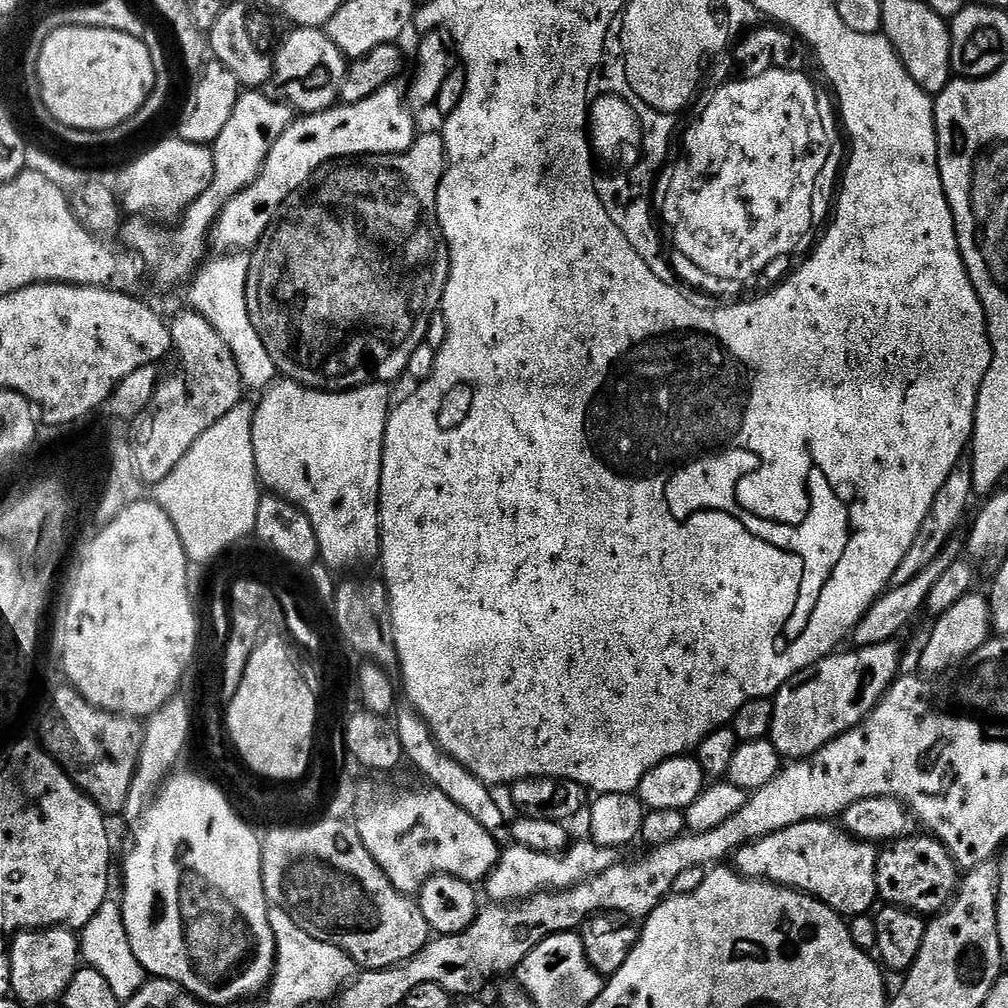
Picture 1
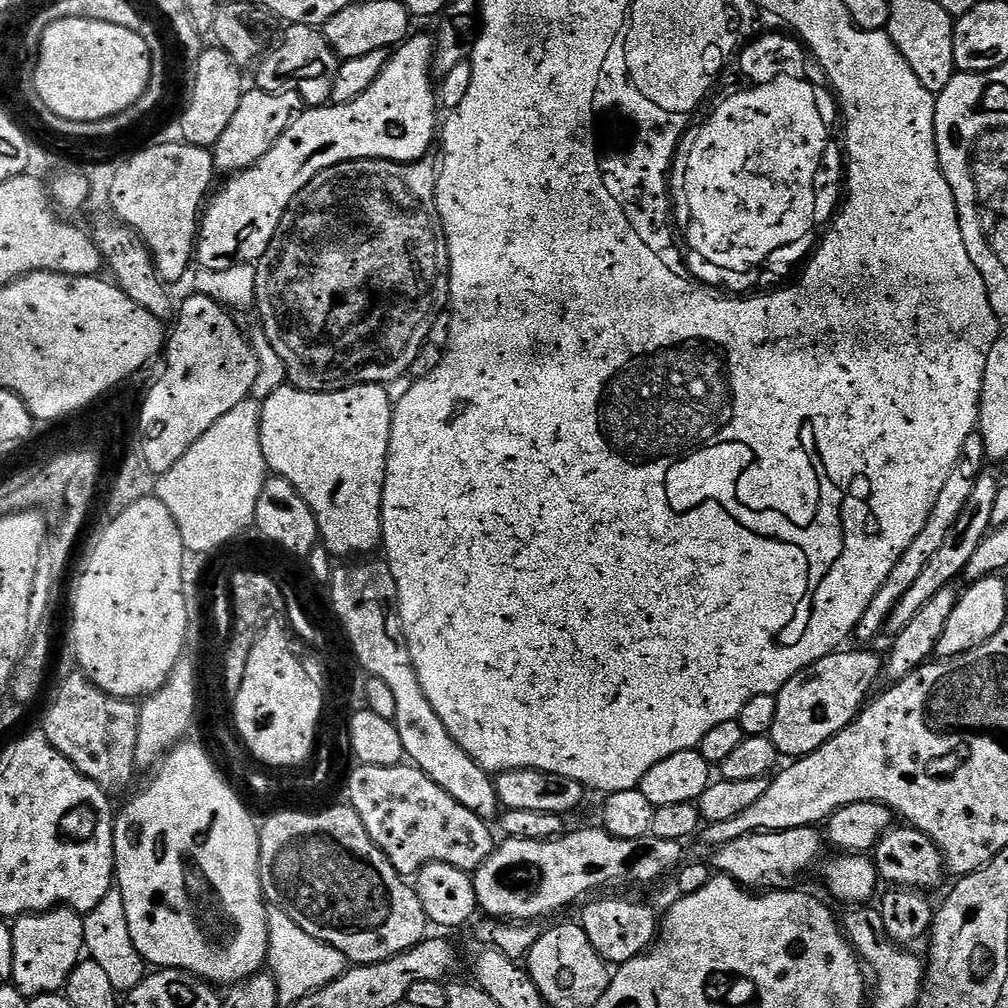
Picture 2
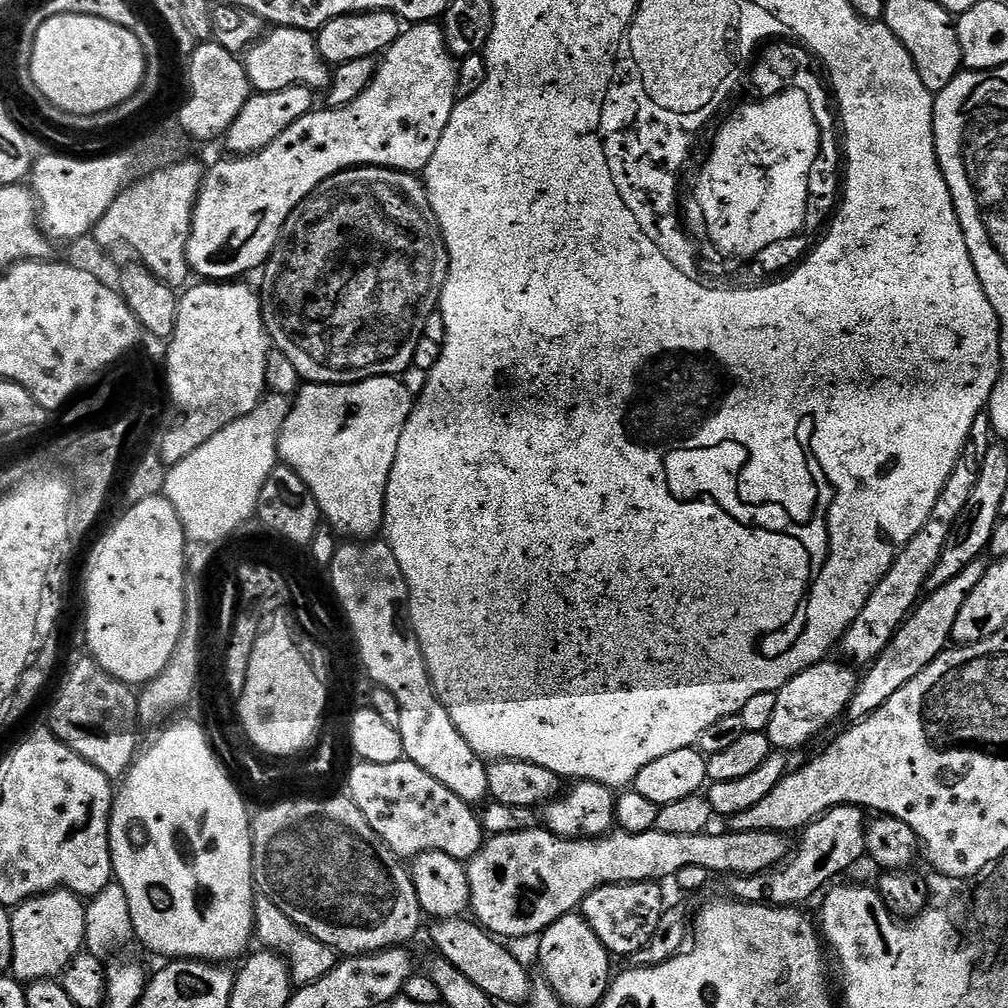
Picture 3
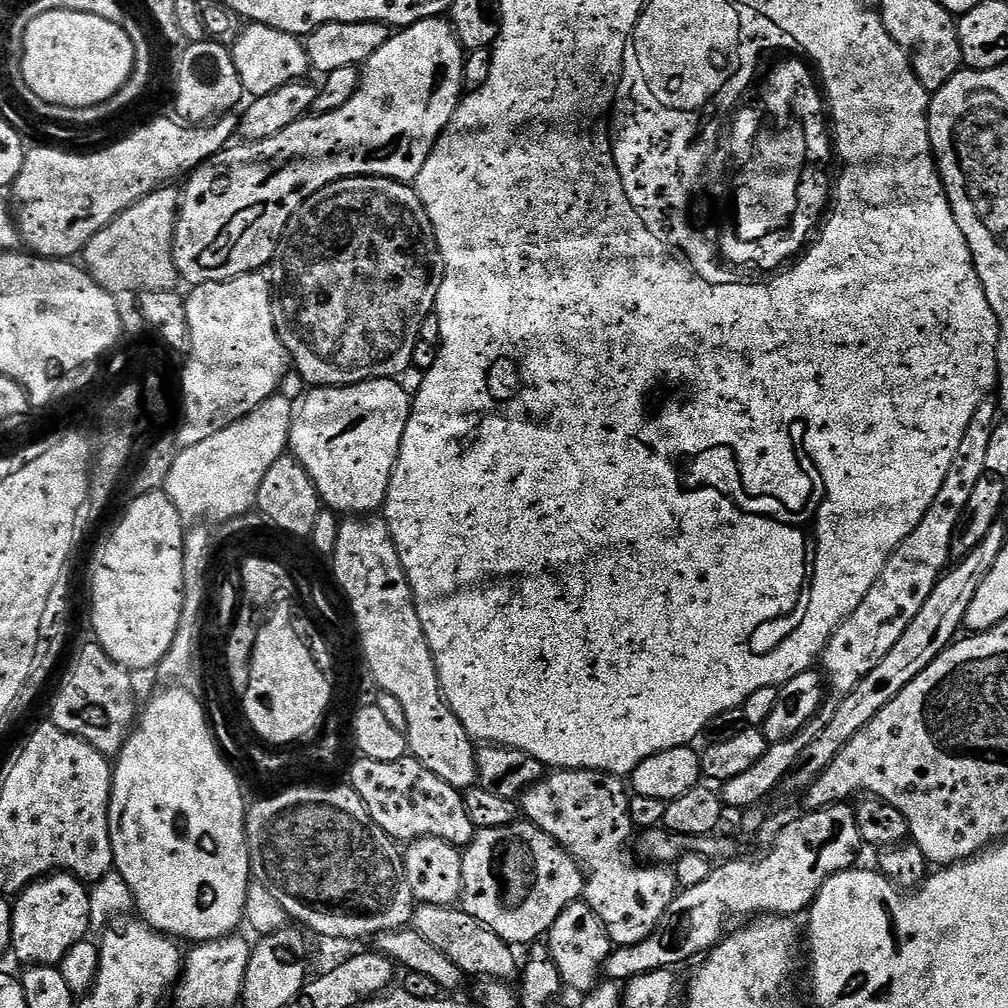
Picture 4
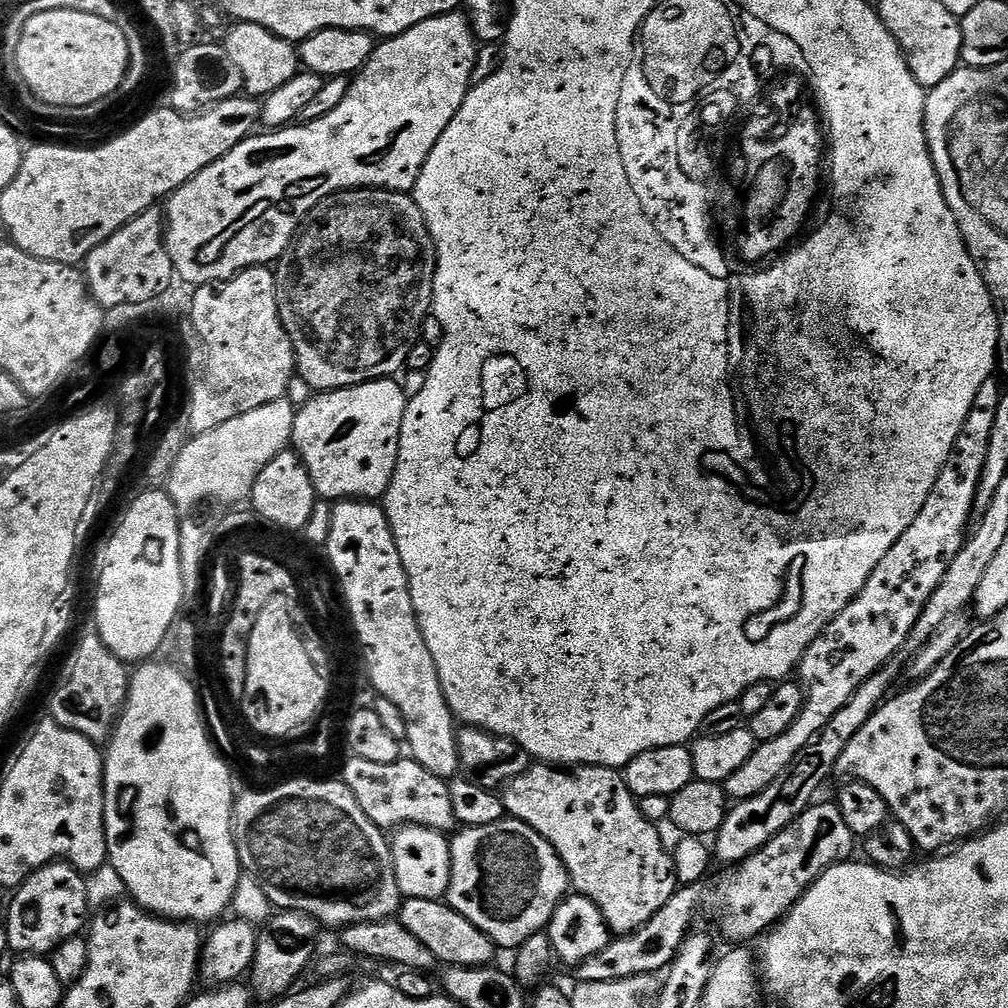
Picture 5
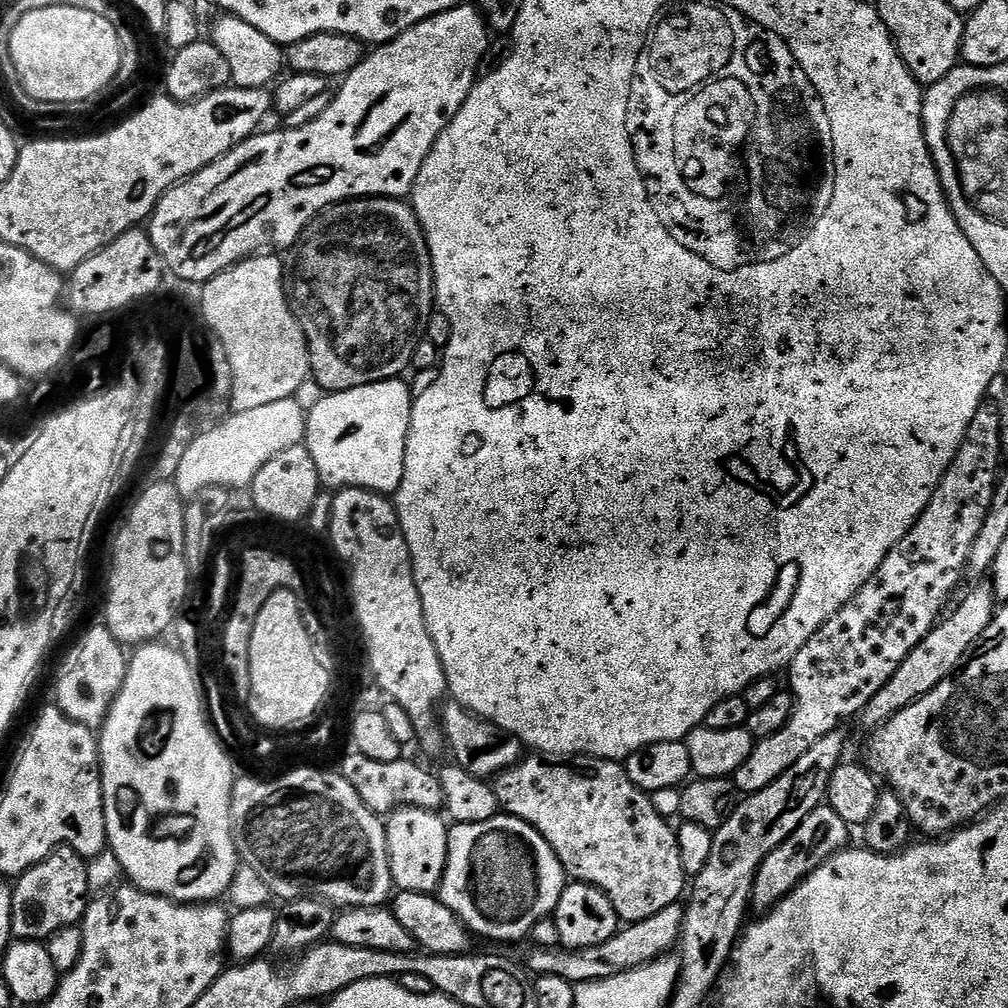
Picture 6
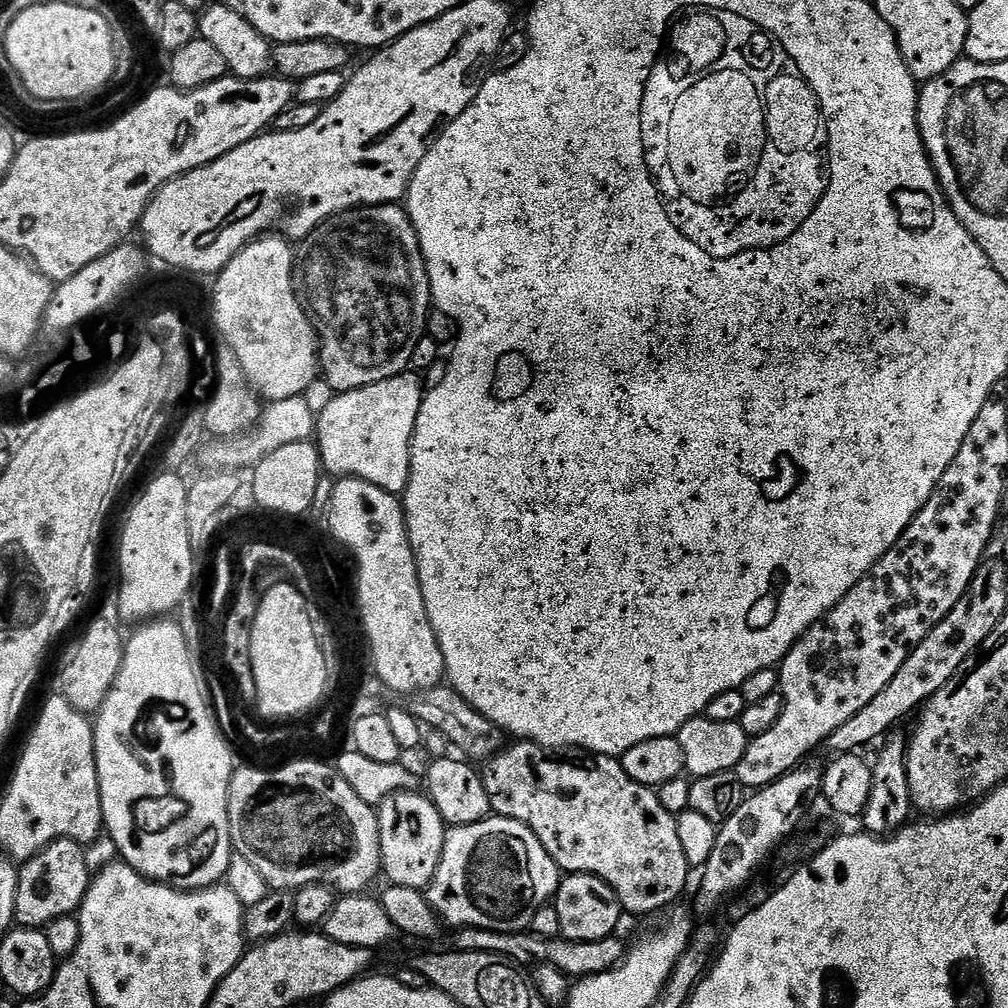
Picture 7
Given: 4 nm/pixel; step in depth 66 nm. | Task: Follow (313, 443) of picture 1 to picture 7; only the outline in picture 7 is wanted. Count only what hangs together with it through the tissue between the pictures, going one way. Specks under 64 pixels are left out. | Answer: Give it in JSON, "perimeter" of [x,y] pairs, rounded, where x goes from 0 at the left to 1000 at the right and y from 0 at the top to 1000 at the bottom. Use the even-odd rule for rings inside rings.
{"perimeter":[[[398,371],[391,375],[383,375],[374,381],[359,383],[355,387],[330,392],[330,397],[321,406],[316,406],[312,439],[317,445],[317,458],[322,469],[333,474],[353,472],[356,476],[367,478],[384,488],[400,489],[407,474],[411,423],[415,419],[415,407],[421,399],[423,388],[422,382],[417,382],[416,372],[405,372]]]}

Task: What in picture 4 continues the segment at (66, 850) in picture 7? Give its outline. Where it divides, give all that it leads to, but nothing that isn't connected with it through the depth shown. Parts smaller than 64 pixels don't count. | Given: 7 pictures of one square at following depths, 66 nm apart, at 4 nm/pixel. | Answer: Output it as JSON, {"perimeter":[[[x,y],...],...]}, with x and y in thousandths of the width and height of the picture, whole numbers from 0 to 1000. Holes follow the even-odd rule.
{"perimeter":[[[59,864],[43,869],[15,890],[12,900],[11,946],[24,958],[55,960],[69,946],[76,935],[92,924],[89,881],[70,865]]]}

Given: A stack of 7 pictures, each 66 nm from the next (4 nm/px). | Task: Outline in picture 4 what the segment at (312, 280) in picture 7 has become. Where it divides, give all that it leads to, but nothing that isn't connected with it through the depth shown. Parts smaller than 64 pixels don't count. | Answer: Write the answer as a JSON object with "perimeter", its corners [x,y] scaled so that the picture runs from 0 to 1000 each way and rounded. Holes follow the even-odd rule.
{"perimeter":[[[348,175],[339,177],[312,192],[288,216],[282,229],[282,235],[274,246],[274,252],[268,263],[268,274],[272,279],[270,291],[270,311],[272,323],[276,327],[276,335],[288,354],[289,364],[306,383],[318,385],[335,385],[343,381],[358,381],[364,377],[388,377],[400,374],[401,368],[409,365],[411,343],[417,337],[419,319],[430,313],[435,296],[435,284],[438,284],[440,275],[440,257],[431,232],[431,224],[427,220],[427,212],[423,212],[423,204],[415,196],[412,186],[399,179],[388,179],[378,175]]]}

